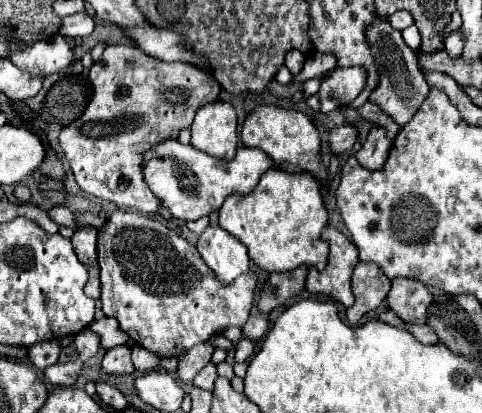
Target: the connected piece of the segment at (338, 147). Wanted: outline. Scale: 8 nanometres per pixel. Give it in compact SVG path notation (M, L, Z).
M343 126L343 128L333 128L329 134L329 152L333 156L341 156L349 152L355 144L357 130L353 126Z

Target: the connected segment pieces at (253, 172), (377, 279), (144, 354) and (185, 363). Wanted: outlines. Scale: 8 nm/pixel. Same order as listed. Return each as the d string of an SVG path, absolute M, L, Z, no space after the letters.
M165 140L155 150L143 156L143 176L149 188L159 196L163 206L179 220L197 220L219 210L227 196L253 192L259 178L275 168L271 158L255 148L239 148L233 160L215 160L193 146L183 146L179 140Z
M359 262L353 270L353 294L355 304L347 308L347 320L351 324L357 324L363 314L375 310L389 292L389 278L381 272L377 264L371 262Z
M139 346L133 348L133 366L135 366L137 372L157 370L159 362L161 362L161 358L155 356L155 354L151 354L151 352L147 352L145 348L139 348Z
M211 342L199 344L199 346L187 350L185 354L181 354L179 356L179 368L177 368L179 380L193 382L193 378L211 362L211 356L213 356Z

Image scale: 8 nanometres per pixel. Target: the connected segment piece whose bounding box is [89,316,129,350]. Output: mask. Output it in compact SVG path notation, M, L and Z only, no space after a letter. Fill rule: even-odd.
M105 316L101 320L95 320L89 326L89 330L101 338L101 348L105 348L105 350L129 342L129 336L119 328L119 322L115 318Z

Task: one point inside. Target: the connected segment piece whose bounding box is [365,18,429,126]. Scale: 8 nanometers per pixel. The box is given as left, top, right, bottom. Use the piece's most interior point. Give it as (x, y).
(401, 90)

